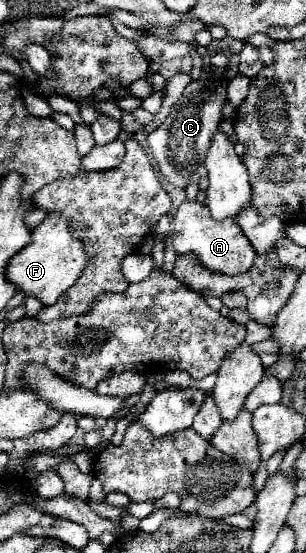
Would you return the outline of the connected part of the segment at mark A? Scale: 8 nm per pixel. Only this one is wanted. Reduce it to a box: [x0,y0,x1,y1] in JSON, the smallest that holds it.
[173,199,255,275]

